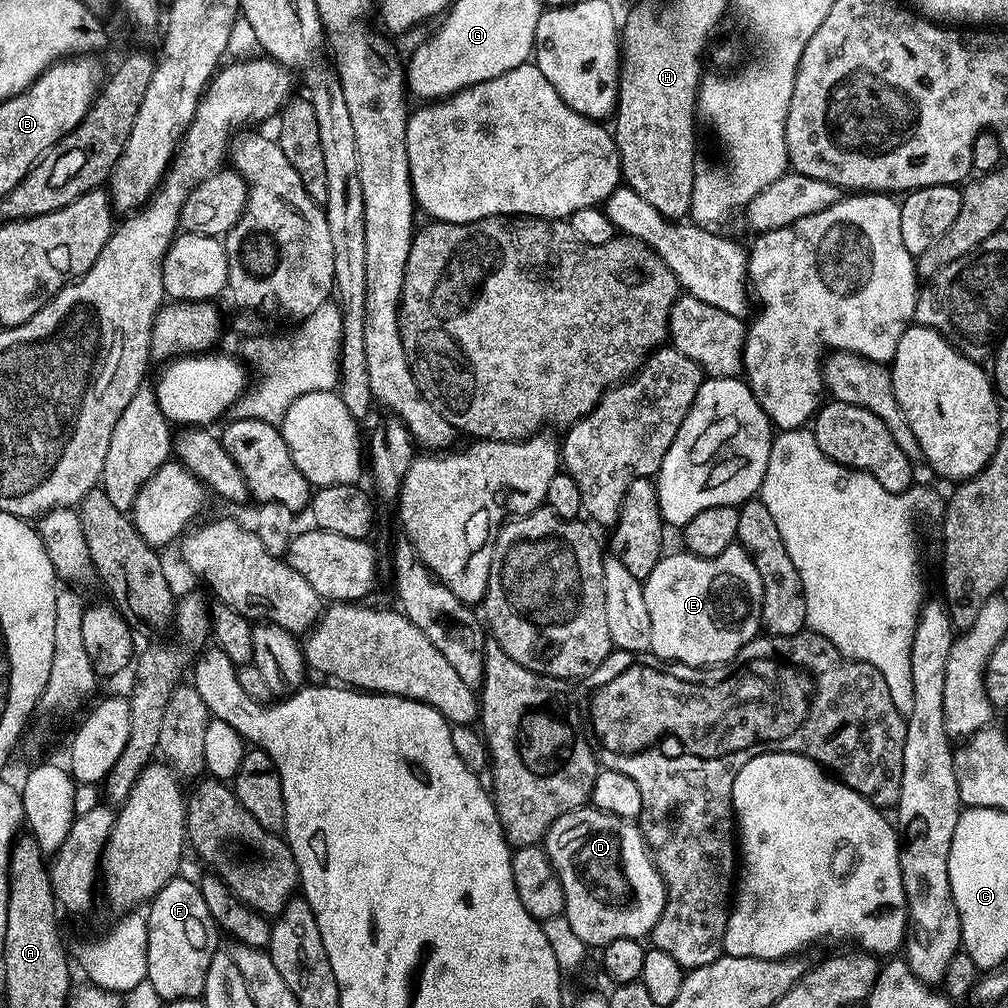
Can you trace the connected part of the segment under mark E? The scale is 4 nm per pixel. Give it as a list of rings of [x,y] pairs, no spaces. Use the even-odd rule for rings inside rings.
[[[733,546],[722,550],[714,558],[696,556],[693,552],[679,550],[680,552],[669,551],[661,555],[658,566],[650,570],[650,574],[642,581],[644,586],[644,597],[646,598],[646,611],[650,614],[650,652],[660,660],[667,660],[673,664],[685,664],[695,668],[714,668],[717,664],[726,664],[735,658],[751,640],[755,640],[762,628],[762,602],[764,601],[764,591],[762,590],[762,578],[758,578],[758,570],[748,553],[739,546]]]

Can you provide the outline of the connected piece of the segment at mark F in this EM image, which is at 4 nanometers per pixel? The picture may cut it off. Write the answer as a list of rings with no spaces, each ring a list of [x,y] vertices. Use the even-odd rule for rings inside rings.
[[[177,878],[166,882],[157,896],[152,897],[146,908],[149,930],[149,968],[147,983],[154,986],[161,1001],[176,999],[197,999],[203,997],[206,986],[206,970],[210,970],[210,958],[221,947],[221,937],[210,910],[206,910],[206,902],[200,893],[199,883],[191,884],[188,880]]]

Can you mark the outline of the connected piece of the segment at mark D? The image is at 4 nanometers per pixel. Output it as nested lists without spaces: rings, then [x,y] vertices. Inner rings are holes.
[[[585,806],[558,817],[544,835],[542,846],[562,882],[564,914],[571,929],[588,946],[603,946],[618,938],[640,940],[651,933],[668,901],[668,889],[656,869],[653,853],[639,823]]]

